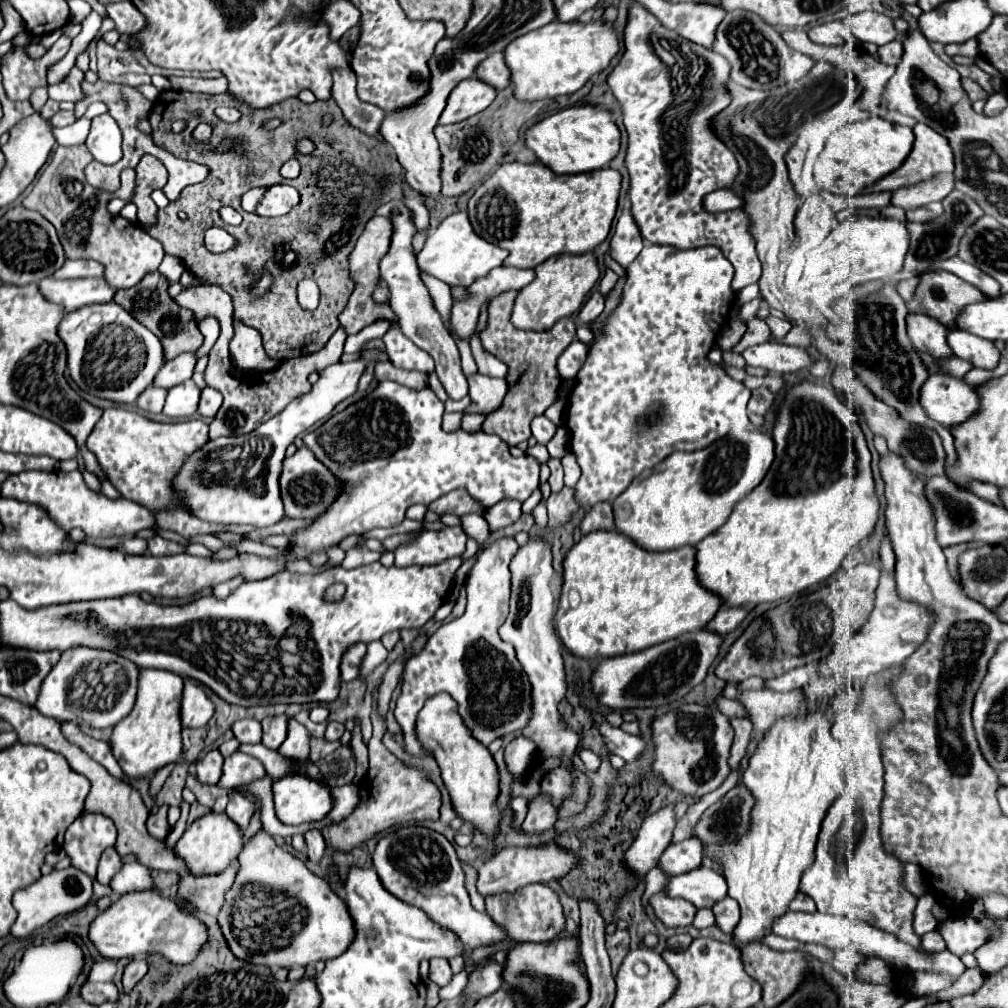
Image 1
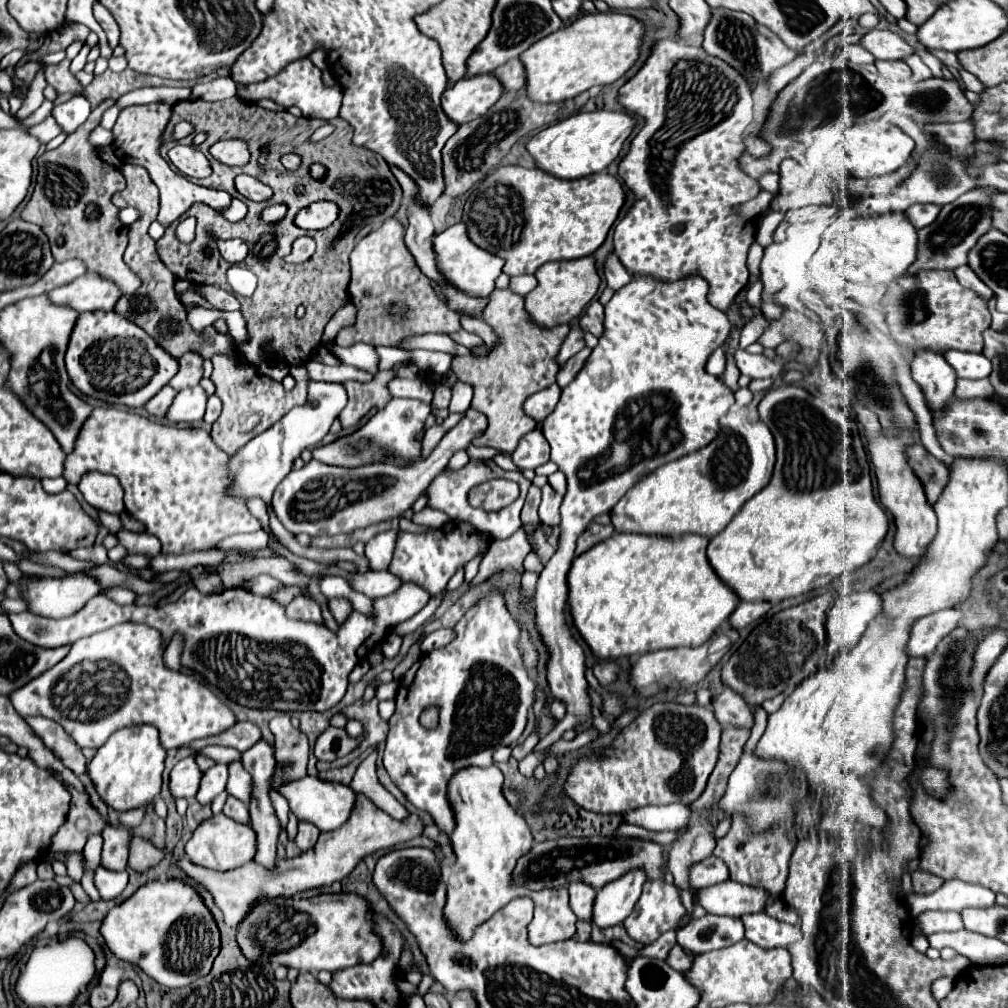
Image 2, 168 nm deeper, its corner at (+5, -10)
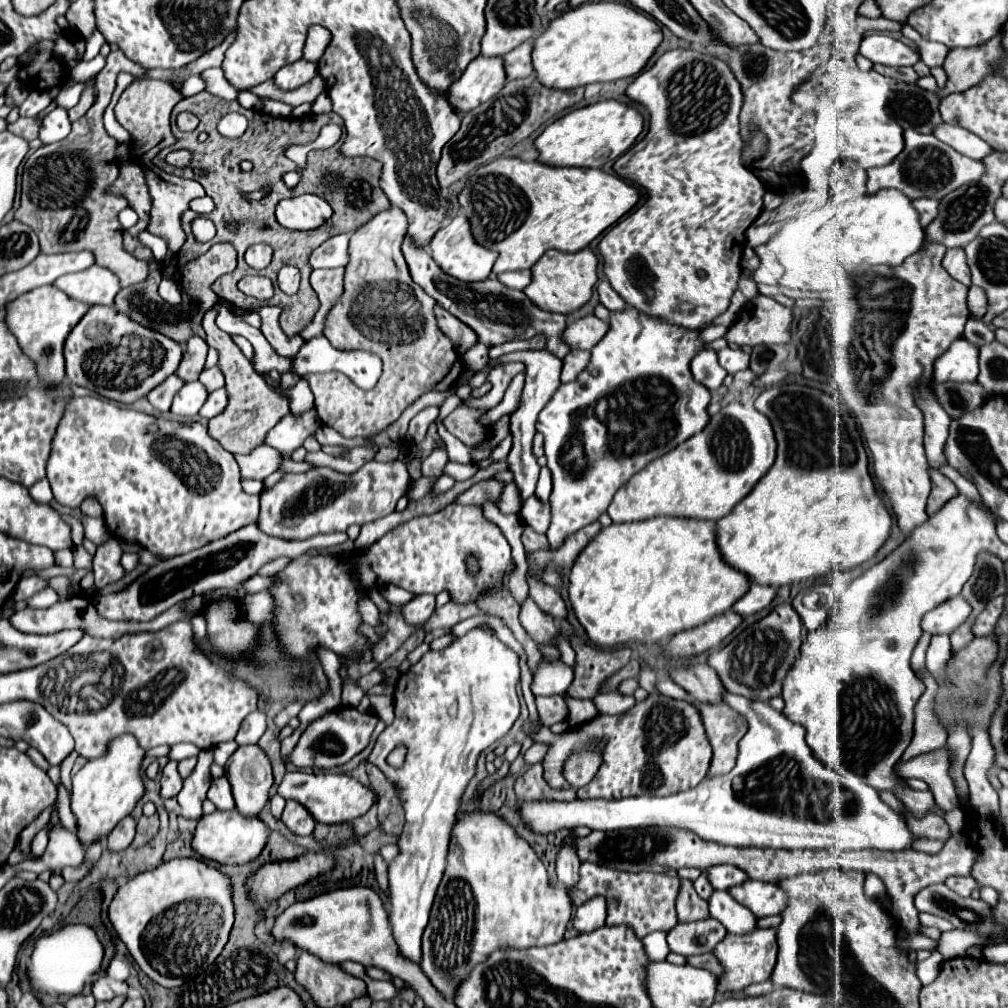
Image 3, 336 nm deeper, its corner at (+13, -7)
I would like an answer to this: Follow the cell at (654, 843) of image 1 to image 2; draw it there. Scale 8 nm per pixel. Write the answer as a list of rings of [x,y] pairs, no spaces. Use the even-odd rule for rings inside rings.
[[[635,870],[597,890],[591,922],[599,928],[621,924],[631,914],[635,902],[639,900],[641,886],[645,880],[647,880],[645,874],[641,870],[639,872]]]

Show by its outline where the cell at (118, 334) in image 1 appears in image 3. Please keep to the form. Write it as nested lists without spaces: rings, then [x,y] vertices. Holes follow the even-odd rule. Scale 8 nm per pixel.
[[[93,305],[65,341],[65,369],[73,385],[87,387],[97,395],[125,405],[145,397],[153,387],[175,373],[183,347],[161,333],[145,329],[113,307]]]

